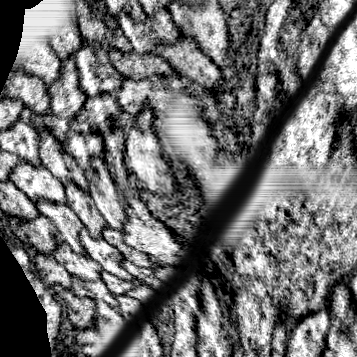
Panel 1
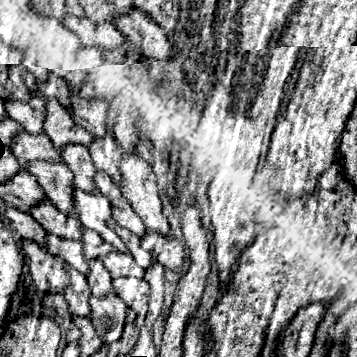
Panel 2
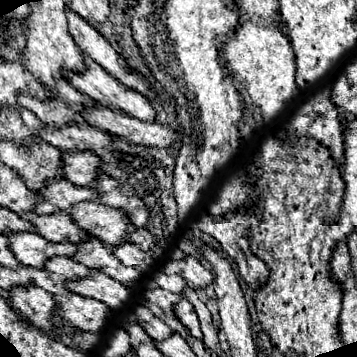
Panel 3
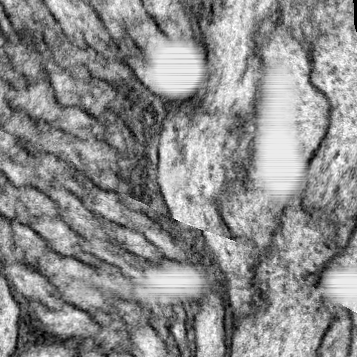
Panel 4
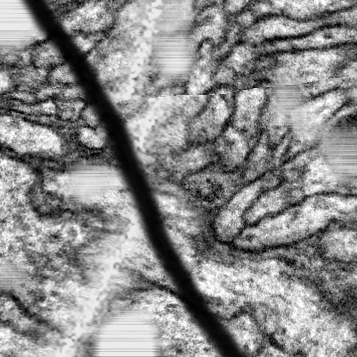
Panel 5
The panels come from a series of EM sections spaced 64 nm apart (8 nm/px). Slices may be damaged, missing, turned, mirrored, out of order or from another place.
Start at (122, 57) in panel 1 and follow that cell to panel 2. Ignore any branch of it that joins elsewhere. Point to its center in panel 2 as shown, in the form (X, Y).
(105, 36)

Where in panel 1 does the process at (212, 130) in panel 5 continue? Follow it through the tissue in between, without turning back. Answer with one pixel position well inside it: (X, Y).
(99, 114)

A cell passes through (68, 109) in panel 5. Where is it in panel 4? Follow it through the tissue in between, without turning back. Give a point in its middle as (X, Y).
(169, 303)

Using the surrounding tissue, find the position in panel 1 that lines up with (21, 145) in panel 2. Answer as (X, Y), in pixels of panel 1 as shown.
(32, 187)

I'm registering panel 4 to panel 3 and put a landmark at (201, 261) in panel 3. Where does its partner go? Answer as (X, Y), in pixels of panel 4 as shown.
(195, 266)

